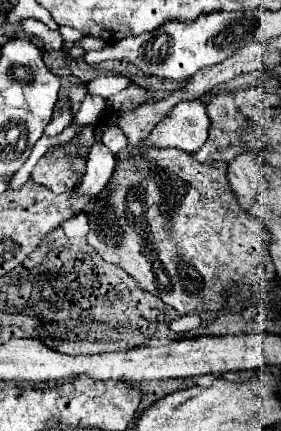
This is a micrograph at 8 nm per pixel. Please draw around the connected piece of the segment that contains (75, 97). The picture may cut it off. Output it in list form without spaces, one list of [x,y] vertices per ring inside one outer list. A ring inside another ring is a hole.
[[[73,85],[70,88],[68,99],[69,99],[71,114],[73,119],[76,113],[78,112],[81,102],[84,100],[87,92],[88,91],[86,86],[83,85]]]

